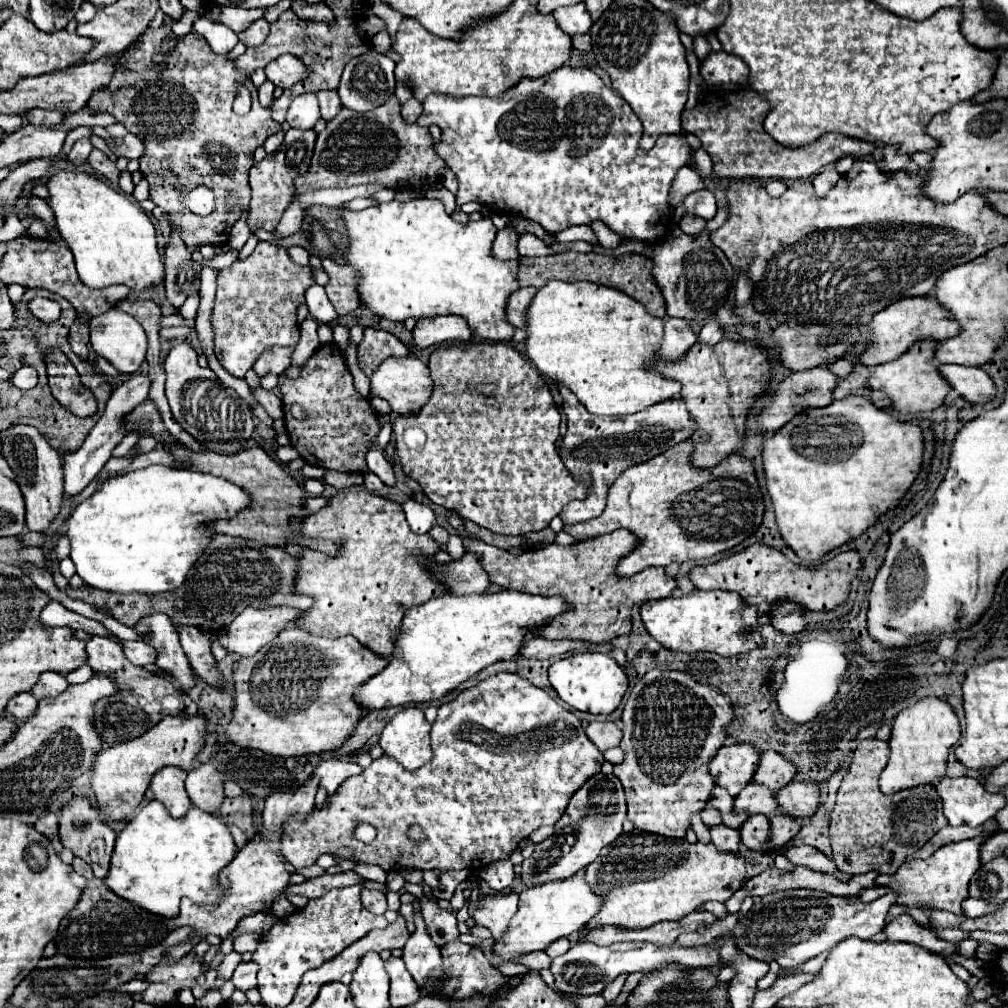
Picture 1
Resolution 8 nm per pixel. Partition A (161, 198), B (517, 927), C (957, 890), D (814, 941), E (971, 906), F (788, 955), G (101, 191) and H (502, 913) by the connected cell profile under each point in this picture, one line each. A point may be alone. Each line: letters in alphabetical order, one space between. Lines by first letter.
A
B
C
D F
E
G
H

